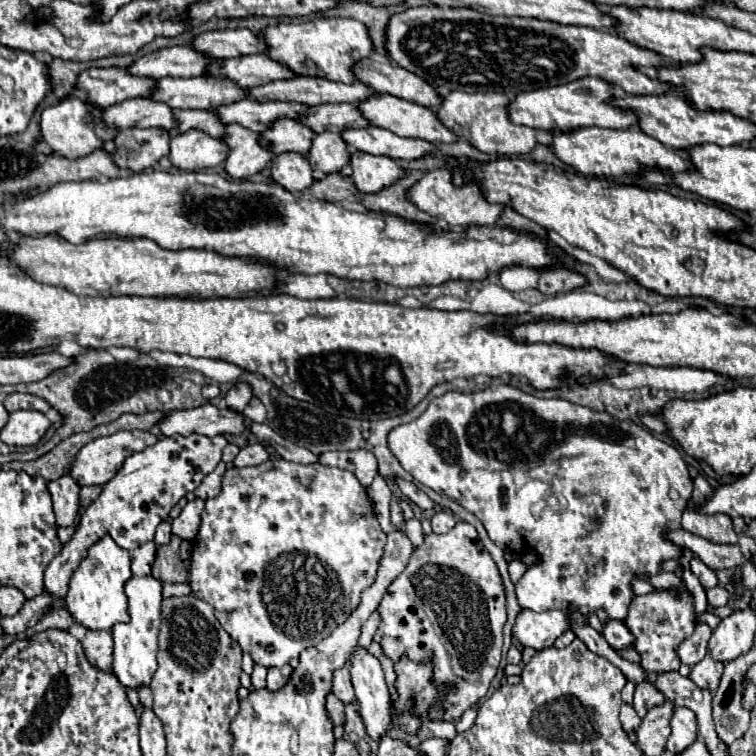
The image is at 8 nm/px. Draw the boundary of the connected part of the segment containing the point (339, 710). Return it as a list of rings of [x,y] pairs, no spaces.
[[[334,694],[328,696],[326,708],[328,708],[328,714],[330,714],[332,722],[334,722],[336,726],[344,726],[344,704],[342,704]]]

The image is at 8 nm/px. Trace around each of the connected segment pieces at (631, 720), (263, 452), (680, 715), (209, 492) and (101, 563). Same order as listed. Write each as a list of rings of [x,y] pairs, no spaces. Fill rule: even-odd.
[[[622,704],[622,708],[620,708],[620,722],[622,722],[626,732],[636,730],[640,726],[640,718],[638,718],[638,714],[634,712],[634,708],[630,704]]]
[[[250,444],[246,448],[240,450],[240,454],[234,460],[236,468],[244,468],[244,466],[258,466],[260,462],[268,460],[268,450],[262,444]]]
[[[674,708],[674,716],[670,720],[670,726],[672,726],[672,734],[668,738],[666,748],[672,754],[680,754],[698,736],[696,714],[692,714],[692,710],[688,710],[688,708]]]
[[[220,462],[214,472],[210,472],[208,476],[204,476],[204,480],[200,482],[200,486],[194,490],[194,496],[202,498],[202,500],[216,498],[220,494],[220,480],[222,480],[224,472],[226,472],[226,464]]]
[[[108,534],[88,548],[86,558],[70,580],[66,608],[70,614],[90,630],[110,630],[116,622],[128,622],[128,598],[124,598],[124,582],[132,576],[130,552],[120,548]]]

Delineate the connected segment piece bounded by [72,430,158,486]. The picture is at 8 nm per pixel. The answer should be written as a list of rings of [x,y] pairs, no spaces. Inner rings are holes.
[[[128,430],[128,432],[116,432],[112,436],[106,436],[106,438],[98,438],[98,440],[92,440],[90,444],[86,444],[76,460],[74,460],[74,466],[72,466],[72,478],[80,484],[80,486],[94,486],[94,484],[106,484],[114,478],[116,470],[120,470],[120,466],[124,464],[124,460],[152,444],[156,444],[158,438],[152,434],[152,432],[146,432],[146,430]]]

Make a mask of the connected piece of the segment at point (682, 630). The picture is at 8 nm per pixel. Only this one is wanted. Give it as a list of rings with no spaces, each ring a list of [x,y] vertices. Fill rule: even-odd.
[[[686,588],[680,590],[680,596],[670,594],[670,590],[656,590],[646,596],[638,596],[630,604],[628,618],[624,622],[630,632],[636,636],[636,652],[642,656],[642,668],[646,672],[670,672],[678,670],[678,646],[684,638],[694,632],[694,600]]]

